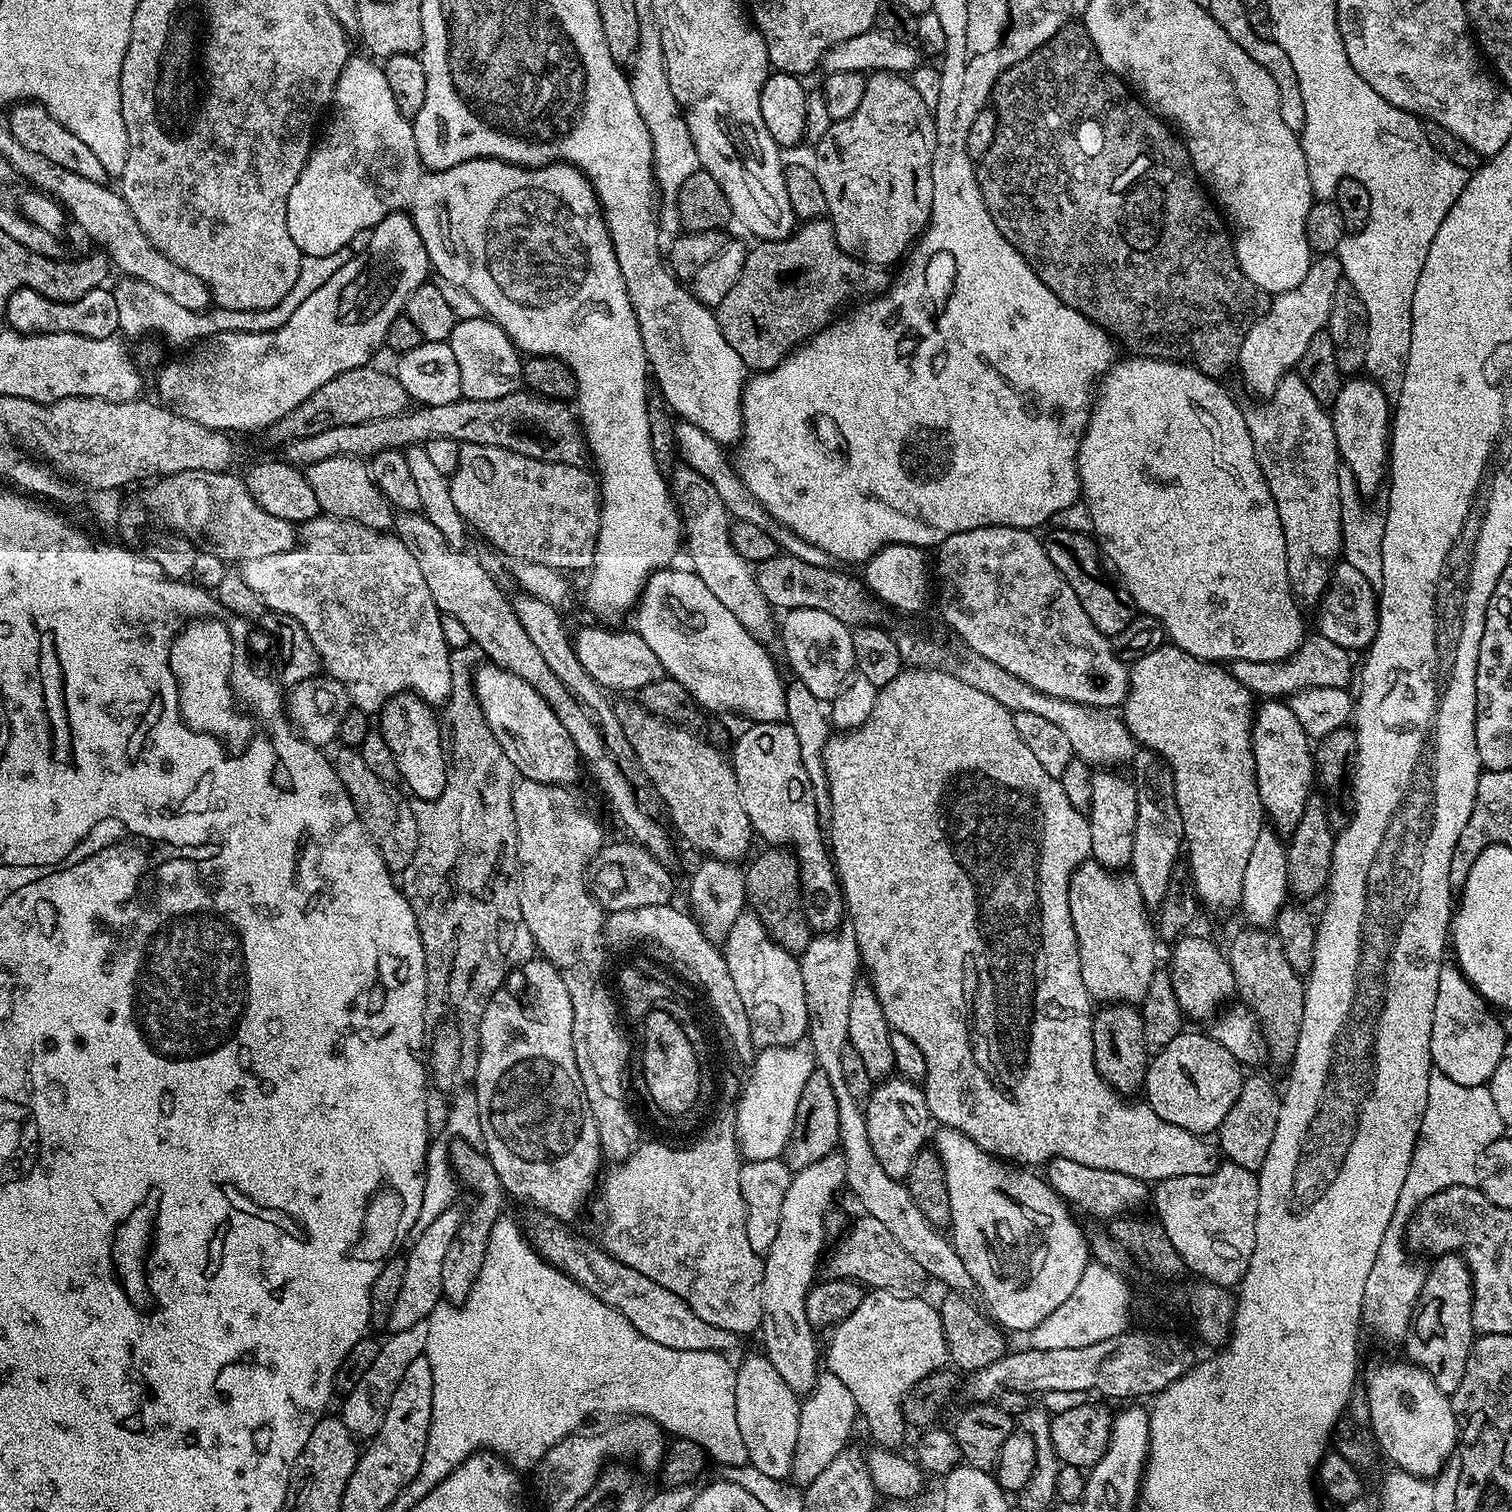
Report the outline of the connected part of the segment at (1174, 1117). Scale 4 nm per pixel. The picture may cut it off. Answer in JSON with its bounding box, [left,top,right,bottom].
[1143,1034,1244,1134]

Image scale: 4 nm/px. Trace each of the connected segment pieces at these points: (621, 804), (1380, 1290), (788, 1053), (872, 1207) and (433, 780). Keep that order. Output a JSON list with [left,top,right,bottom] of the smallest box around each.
[[394,512,672,861],[1360,1071,1506,1344],[734,1041,817,1161],[830,1075,975,1293],[378,691,448,801]]

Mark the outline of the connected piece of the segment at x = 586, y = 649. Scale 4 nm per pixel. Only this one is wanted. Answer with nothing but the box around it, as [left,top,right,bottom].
[572,625,665,694]

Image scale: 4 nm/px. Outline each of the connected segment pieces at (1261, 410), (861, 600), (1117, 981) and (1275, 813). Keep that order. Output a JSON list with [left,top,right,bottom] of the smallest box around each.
[[1244,374,1344,605],[754,554,882,626],[1068,858,1158,1005],[1252,698,1314,834]]

